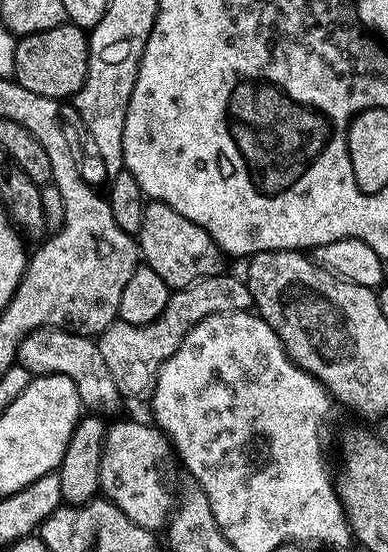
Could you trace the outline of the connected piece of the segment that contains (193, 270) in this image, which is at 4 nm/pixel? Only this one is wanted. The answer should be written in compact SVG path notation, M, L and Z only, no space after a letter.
M146 202L143 225L135 238L144 266L155 269L155 273L159 273L171 289L186 287L203 277L222 274L223 252L220 245L202 227L195 225L195 221L187 221L183 213L175 213L171 205Z

